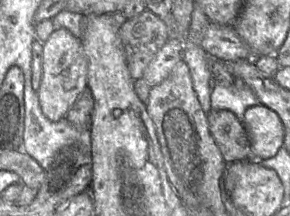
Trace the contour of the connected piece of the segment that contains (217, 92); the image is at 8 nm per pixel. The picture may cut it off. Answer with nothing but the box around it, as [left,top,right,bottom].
[210,78,260,123]

